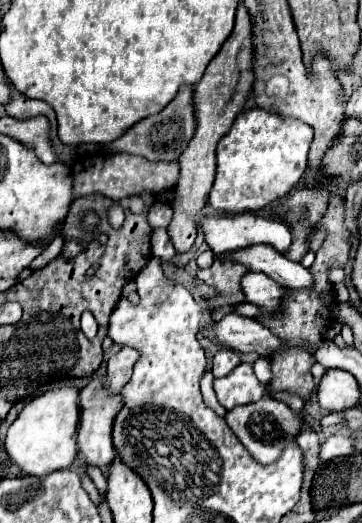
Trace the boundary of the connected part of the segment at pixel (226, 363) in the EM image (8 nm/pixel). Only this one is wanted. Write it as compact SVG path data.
M222 349L214 355L214 361L212 361L212 373L214 377L226 377L236 365L240 363L240 357L236 351L232 349Z

